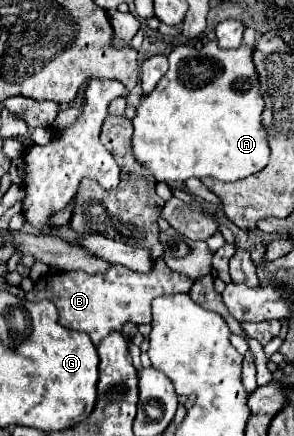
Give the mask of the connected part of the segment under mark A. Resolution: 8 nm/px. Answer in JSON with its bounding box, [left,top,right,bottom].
[133,41,269,183]

